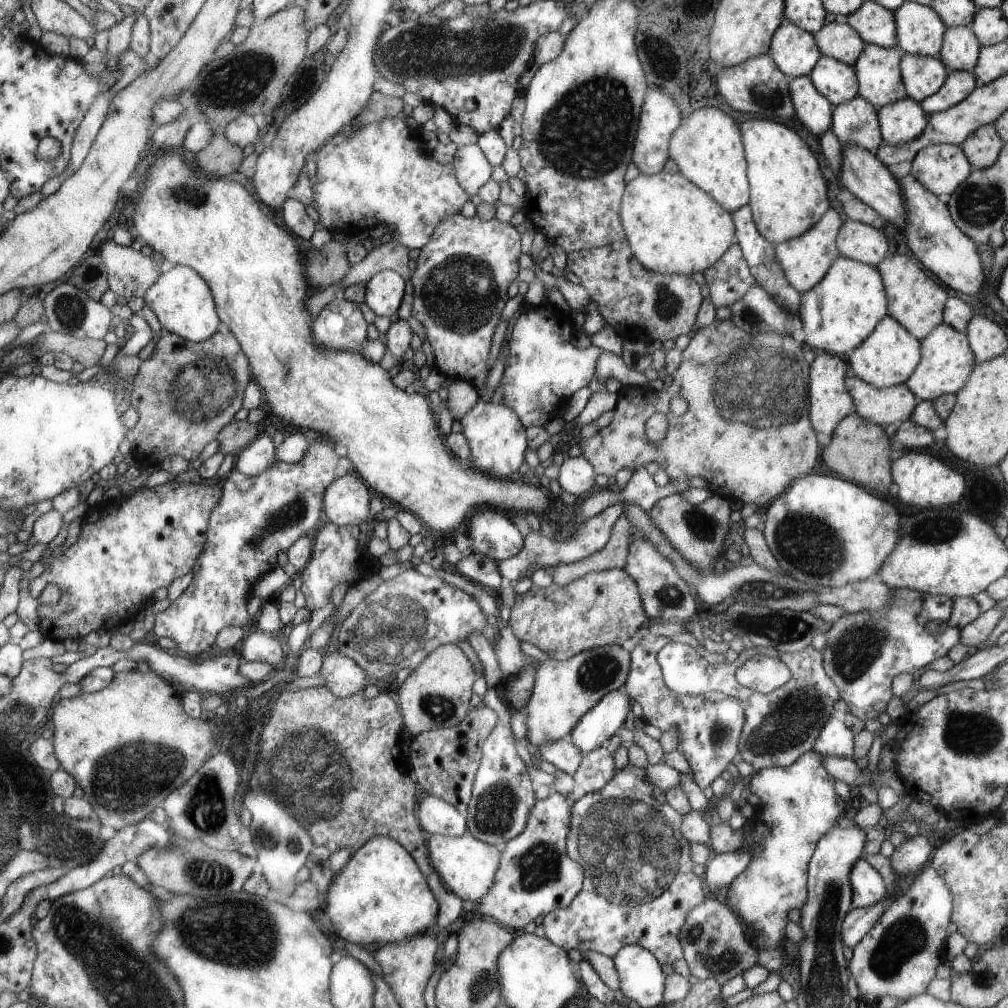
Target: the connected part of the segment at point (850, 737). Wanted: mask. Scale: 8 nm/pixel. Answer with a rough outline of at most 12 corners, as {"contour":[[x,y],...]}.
{"contour":[[840,715],[828,718],[814,750],[854,759],[855,735]]}

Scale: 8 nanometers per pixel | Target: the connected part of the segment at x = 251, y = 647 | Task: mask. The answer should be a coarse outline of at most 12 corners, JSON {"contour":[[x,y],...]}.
{"contour":[[253,629],[237,646],[241,661],[283,664],[287,647]]}

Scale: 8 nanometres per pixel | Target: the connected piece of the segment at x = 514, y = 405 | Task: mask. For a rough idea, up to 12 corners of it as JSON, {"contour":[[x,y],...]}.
{"contour":[[524,309],[491,400],[543,427],[590,382],[572,314]]}

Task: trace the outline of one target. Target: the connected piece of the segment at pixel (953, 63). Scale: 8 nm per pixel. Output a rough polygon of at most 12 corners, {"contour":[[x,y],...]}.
{"contour":[[969,25],[947,28],[940,58],[972,71],[982,43]]}

